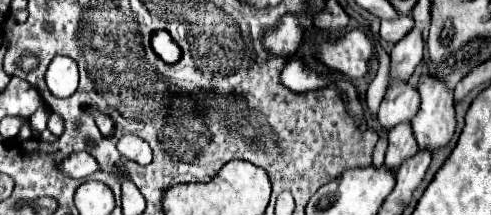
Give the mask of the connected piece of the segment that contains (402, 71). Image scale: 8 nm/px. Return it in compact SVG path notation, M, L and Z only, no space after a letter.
M413 27L405 39L401 39L391 51L391 81L393 79L409 79L415 67L423 59L423 35L419 27Z

